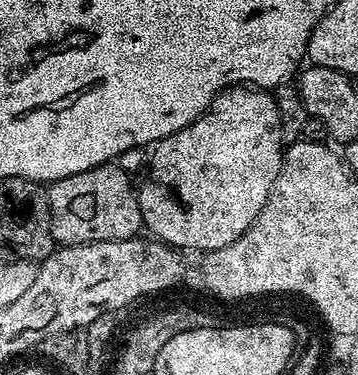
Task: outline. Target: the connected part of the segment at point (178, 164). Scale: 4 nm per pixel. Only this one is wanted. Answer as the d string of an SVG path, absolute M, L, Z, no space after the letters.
M232 86L220 92L206 112L189 126L153 145L145 172L151 184L140 183L137 195L143 228L151 231L148 233L155 240L184 250L213 251L229 246L253 226L283 165L285 145L275 101L276 97L270 91L254 86Z

